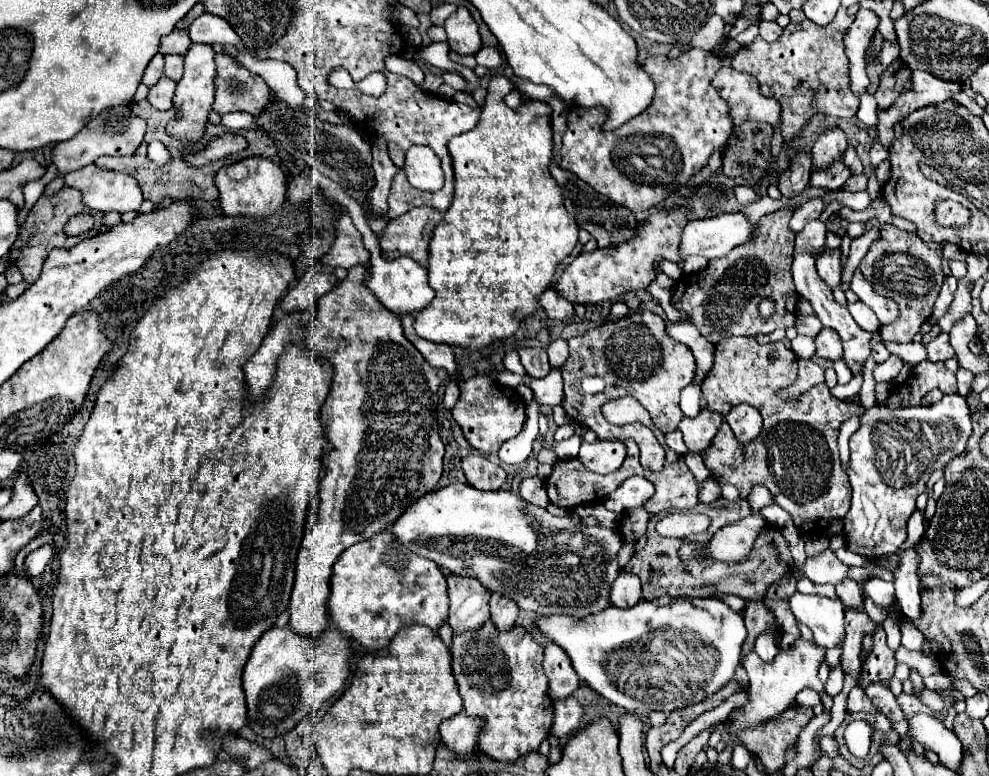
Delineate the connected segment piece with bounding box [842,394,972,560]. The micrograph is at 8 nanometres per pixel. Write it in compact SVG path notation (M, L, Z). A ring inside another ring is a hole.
M944 394L938 404L918 406L918 408L896 408L884 410L884 406L874 406L864 412L860 428L850 436L850 468L848 478L852 486L852 506L844 516L844 536L846 548L868 560L880 558L884 554L896 552L900 542L906 538L906 522L916 510L916 498L926 490L926 480L934 470L944 468L952 458L966 450L966 442L972 434L972 410L964 396Z

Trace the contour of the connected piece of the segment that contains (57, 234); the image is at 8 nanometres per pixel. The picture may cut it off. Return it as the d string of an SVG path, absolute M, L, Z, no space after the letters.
M64 186L54 196L42 194L38 198L38 202L30 208L24 224L20 226L20 240L14 244L14 248L10 250L10 256L8 256L10 264L18 266L20 272L24 274L24 282L28 282L28 284L36 282L36 278L40 276L40 268L52 248L70 248L80 242L80 238L68 238L62 230L64 224L68 222L68 218L72 218L74 214L80 214L80 212L84 212L84 206L82 206L80 190L76 190L76 188Z

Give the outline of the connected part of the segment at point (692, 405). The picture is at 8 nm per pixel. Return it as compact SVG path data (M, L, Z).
M690 384L682 390L682 400L680 400L680 408L684 412L684 416L698 416L700 412L700 386Z

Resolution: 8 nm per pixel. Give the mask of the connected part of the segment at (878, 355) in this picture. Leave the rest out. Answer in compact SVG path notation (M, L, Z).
M874 333L872 338L872 357L876 364L886 361L890 357L890 352L882 344L881 338L878 333Z

